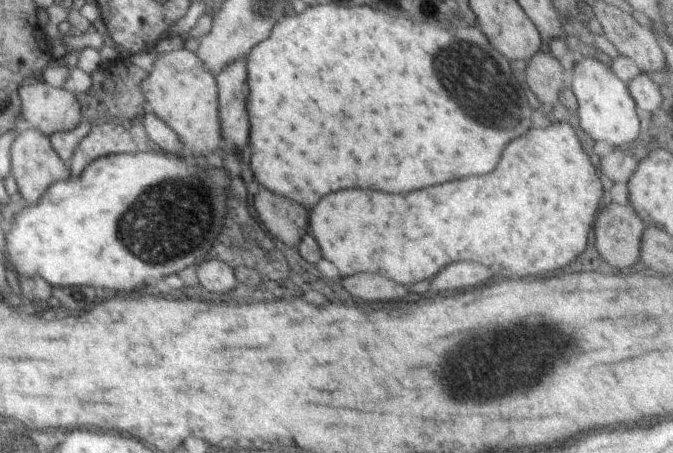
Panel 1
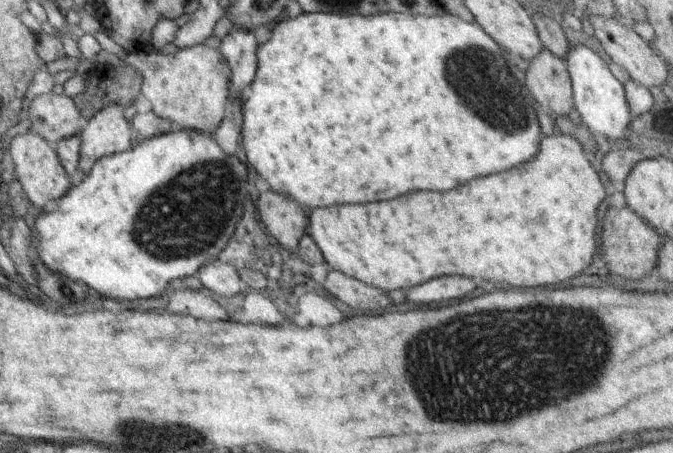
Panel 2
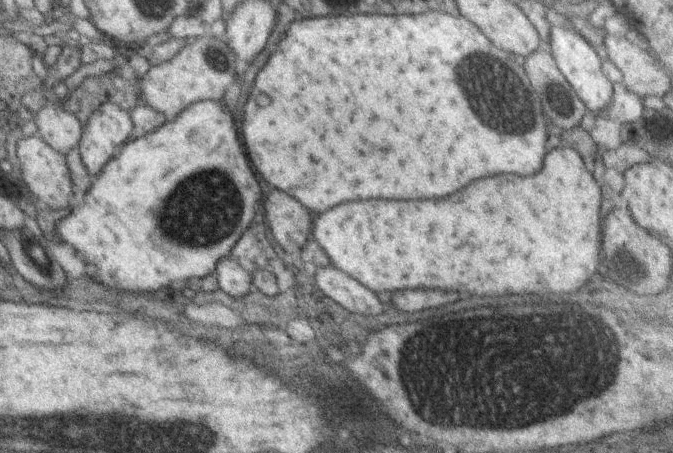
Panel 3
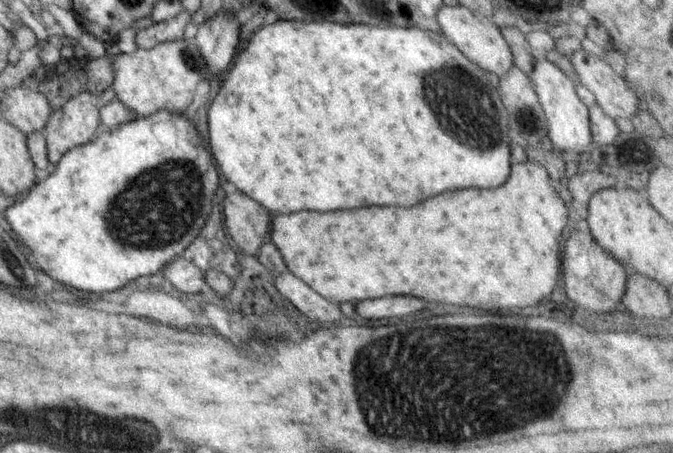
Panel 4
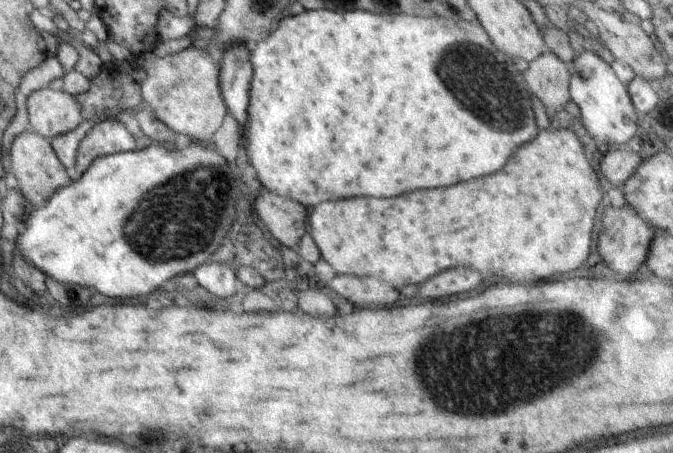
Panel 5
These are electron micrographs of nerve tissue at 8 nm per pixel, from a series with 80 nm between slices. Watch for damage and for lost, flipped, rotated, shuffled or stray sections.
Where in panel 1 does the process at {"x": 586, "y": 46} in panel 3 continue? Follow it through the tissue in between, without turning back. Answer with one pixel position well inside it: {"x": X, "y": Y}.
{"x": 607, "y": 112}

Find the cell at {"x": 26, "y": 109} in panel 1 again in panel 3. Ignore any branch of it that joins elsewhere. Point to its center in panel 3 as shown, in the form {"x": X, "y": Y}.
{"x": 61, "y": 130}

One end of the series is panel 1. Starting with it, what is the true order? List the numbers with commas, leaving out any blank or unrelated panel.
1, 5, 2, 4, 3

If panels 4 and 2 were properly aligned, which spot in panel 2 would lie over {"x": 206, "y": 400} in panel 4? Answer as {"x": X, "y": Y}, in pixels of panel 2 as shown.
{"x": 256, "y": 400}

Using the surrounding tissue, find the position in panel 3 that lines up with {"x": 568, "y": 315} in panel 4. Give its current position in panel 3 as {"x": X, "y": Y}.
{"x": 611, "y": 291}

